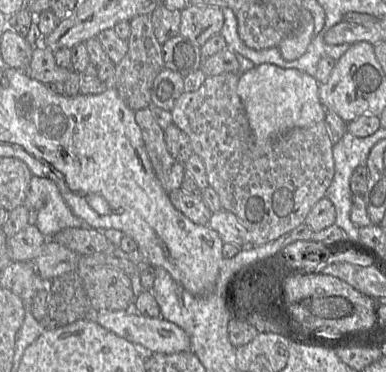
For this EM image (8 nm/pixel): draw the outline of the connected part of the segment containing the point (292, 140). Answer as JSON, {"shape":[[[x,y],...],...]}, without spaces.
{"shape":[[[230,72],[206,77],[197,91],[184,92],[170,113],[172,124],[188,136],[193,153],[201,158],[209,186],[218,194],[222,209],[233,213],[249,232],[249,246],[261,246],[303,224],[311,209],[324,197],[334,176],[333,144],[324,119],[313,126],[283,133],[272,147],[258,146],[237,93],[239,78],[240,74]]]}

